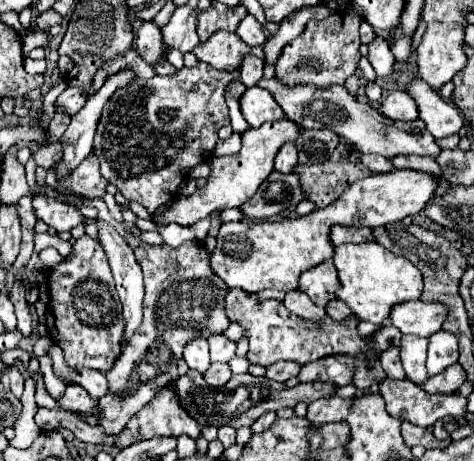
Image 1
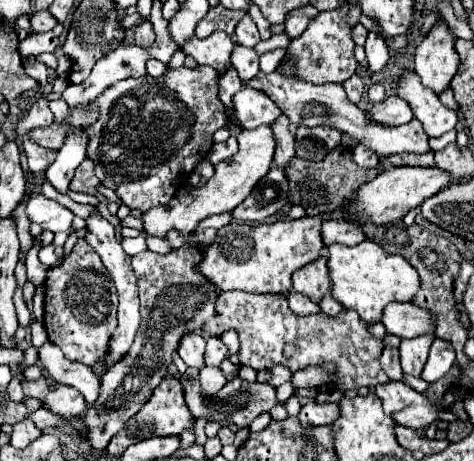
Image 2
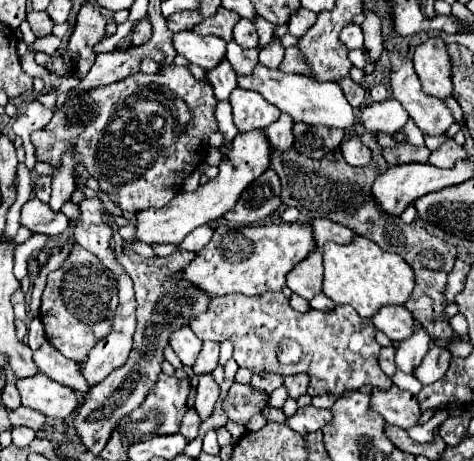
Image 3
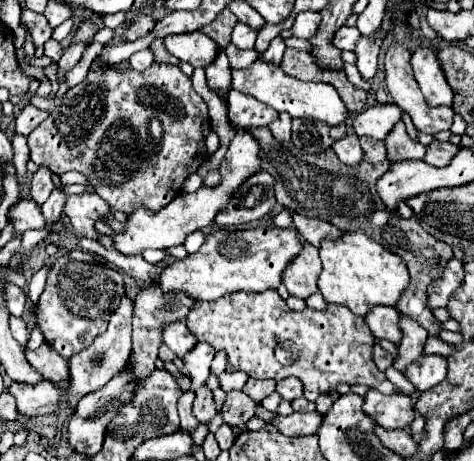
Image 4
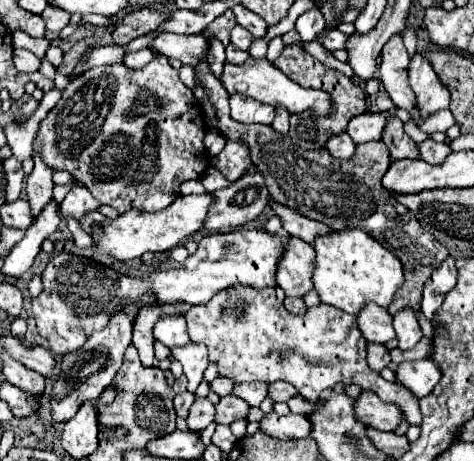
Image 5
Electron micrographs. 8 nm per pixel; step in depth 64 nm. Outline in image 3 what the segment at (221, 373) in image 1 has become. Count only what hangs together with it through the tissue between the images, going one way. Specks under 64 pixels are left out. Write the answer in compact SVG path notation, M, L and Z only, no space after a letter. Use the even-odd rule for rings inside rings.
M212 374L200 376L198 388L196 388L196 400L194 400L194 408L200 416L200 420L206 420L208 416L212 416L216 400L218 400L218 384L214 382Z

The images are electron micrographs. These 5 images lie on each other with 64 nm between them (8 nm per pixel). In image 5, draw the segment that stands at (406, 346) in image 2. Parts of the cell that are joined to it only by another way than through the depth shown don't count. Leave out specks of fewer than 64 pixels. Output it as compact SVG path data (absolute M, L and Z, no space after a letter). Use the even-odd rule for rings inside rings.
M404 308L394 314L394 330L396 330L396 338L400 342L400 346L398 346L400 350L408 350L408 348L416 346L416 342L422 338L422 332L418 328L412 308Z

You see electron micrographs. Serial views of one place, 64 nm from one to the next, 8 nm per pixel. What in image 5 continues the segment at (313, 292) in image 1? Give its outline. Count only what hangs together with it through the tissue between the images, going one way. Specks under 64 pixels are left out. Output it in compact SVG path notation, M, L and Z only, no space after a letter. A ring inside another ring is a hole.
M290 236L276 268L276 284L286 296L304 296L304 292L312 290L312 258L312 246Z

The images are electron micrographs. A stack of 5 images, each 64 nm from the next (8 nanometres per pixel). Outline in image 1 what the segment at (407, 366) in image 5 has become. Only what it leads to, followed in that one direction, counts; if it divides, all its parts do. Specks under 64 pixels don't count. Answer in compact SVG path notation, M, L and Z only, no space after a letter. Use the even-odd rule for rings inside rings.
M436 332L430 336L430 346L428 346L428 376L436 376L444 372L450 364L458 362L458 340L450 332Z

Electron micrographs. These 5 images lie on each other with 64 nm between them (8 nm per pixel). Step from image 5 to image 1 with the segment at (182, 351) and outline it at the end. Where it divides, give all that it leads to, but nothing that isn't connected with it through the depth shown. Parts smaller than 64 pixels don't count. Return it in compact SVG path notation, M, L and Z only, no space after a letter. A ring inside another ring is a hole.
M222 334L210 336L208 344L210 344L210 360L212 362L228 362L234 358L236 344L230 342L228 338L224 338Z

